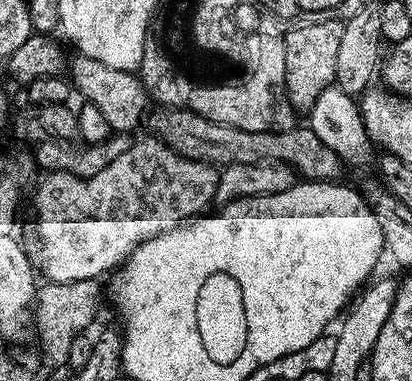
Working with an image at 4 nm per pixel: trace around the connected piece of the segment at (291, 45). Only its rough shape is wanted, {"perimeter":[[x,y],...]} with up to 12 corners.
{"perimeter":[[343,23],[282,36],[291,106],[310,113],[335,83]]}

